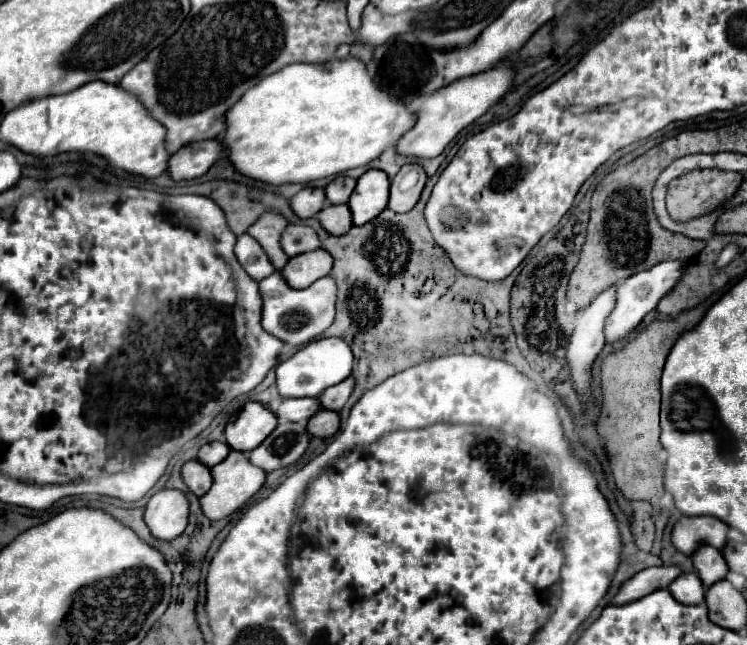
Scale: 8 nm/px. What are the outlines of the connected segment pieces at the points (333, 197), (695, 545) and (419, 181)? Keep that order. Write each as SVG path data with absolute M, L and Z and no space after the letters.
M339 175L337 179L333 179L327 187L325 187L325 195L327 195L327 201L337 205L337 203L347 203L351 193L355 189L355 179L351 177L345 177L345 175Z
M681 517L673 527L673 545L687 557L691 557L699 547L711 545L723 551L727 543L729 527L715 517Z
M417 163L403 165L399 173L391 179L389 209L395 213L411 211L417 205L425 183L427 183L427 173L421 165Z

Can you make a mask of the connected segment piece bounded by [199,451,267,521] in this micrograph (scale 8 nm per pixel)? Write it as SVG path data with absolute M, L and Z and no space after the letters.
M231 451L225 461L211 467L211 473L213 473L213 487L209 489L209 493L205 493L199 499L199 503L201 503L203 513L213 521L215 519L225 519L233 511L237 511L241 505L245 505L263 487L265 477L267 477L267 471L263 471L261 467L257 467L249 461L247 451Z

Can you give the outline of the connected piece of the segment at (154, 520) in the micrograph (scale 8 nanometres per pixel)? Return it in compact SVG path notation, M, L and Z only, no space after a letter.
M179 489L157 491L145 507L145 523L157 539L175 539L187 527L189 501Z

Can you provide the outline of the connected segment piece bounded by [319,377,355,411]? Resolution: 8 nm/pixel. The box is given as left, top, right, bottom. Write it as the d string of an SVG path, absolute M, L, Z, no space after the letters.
M347 377L345 381L329 387L321 397L321 407L325 409L331 409L331 411L341 411L341 407L347 403L349 395L353 393L353 387L355 387L355 379L353 377Z

